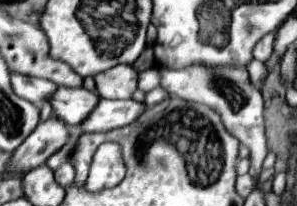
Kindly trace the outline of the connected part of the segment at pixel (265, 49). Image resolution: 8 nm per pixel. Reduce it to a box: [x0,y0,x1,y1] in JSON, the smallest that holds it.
[253,33,273,63]

